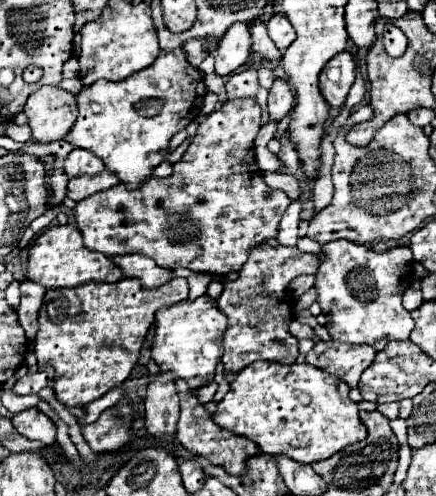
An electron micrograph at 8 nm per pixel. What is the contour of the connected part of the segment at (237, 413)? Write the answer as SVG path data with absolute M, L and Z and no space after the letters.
M261 361L251 363L247 369L237 373L227 395L217 403L217 411L211 417L219 427L255 441L261 453L287 455L299 463L315 463L319 459L327 459L337 451L341 451L343 447L365 439L367 435L367 429L359 419L357 403L349 399L347 383L307 363L303 365L299 363L281 365L281 363L261 363Z

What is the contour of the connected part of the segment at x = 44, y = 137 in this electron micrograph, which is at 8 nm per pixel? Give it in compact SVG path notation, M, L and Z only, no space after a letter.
M41 85L29 95L23 113L29 119L35 141L51 143L63 139L77 119L75 95L58 86Z

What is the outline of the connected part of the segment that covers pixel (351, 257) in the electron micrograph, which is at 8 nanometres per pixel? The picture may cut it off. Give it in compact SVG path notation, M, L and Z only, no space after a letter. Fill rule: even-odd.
M337 239L321 245L321 253L323 261L315 273L315 289L327 317L327 331L335 341L367 343L381 351L389 341L409 339L413 319L401 305L401 295L409 287L409 263L413 263L409 247L399 245L377 255L369 245Z

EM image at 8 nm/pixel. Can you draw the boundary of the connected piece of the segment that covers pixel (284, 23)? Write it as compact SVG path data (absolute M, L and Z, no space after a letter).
M275 13L275 15L269 19L267 29L269 29L269 37L273 39L273 43L275 43L281 51L287 49L287 47L293 43L293 39L295 39L295 29L293 29L293 25L289 23L289 19L287 19L285 15Z

